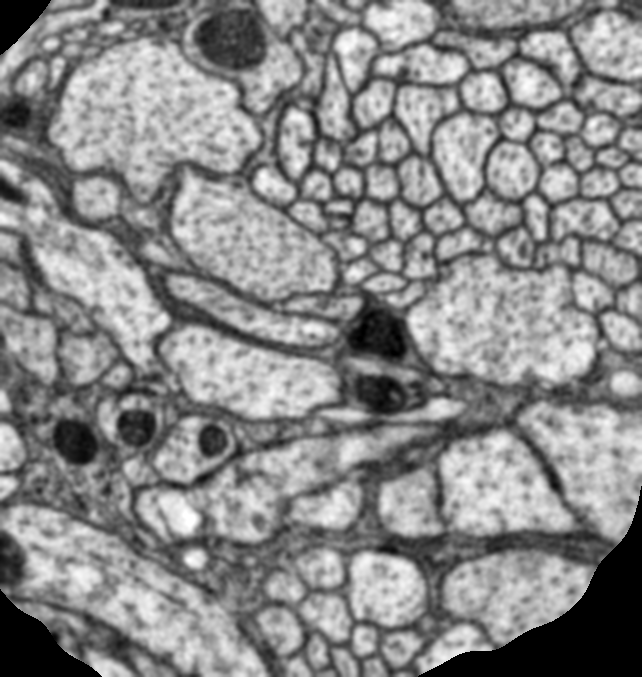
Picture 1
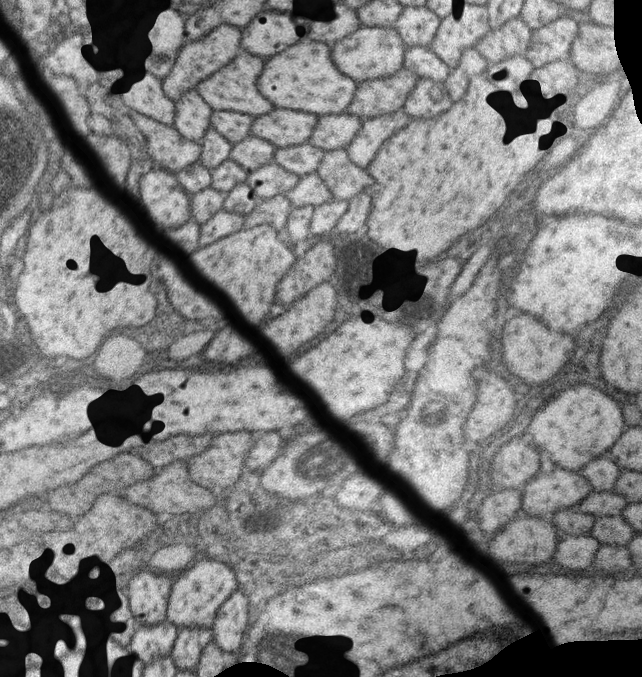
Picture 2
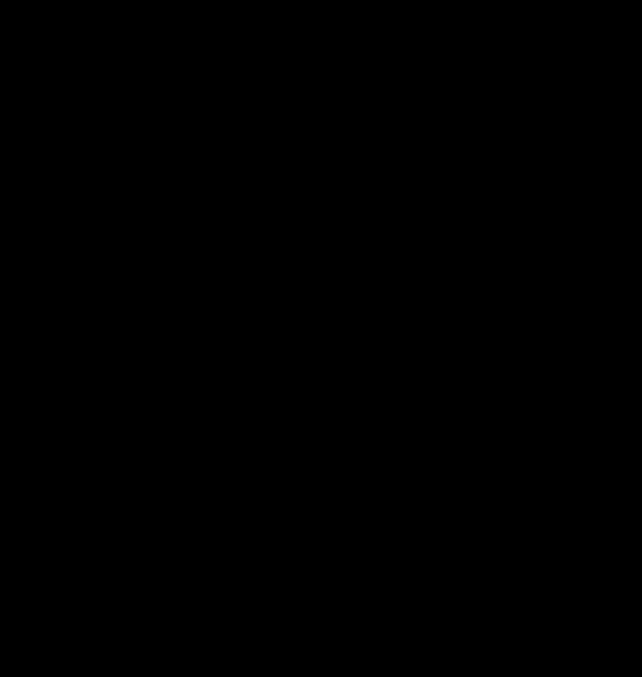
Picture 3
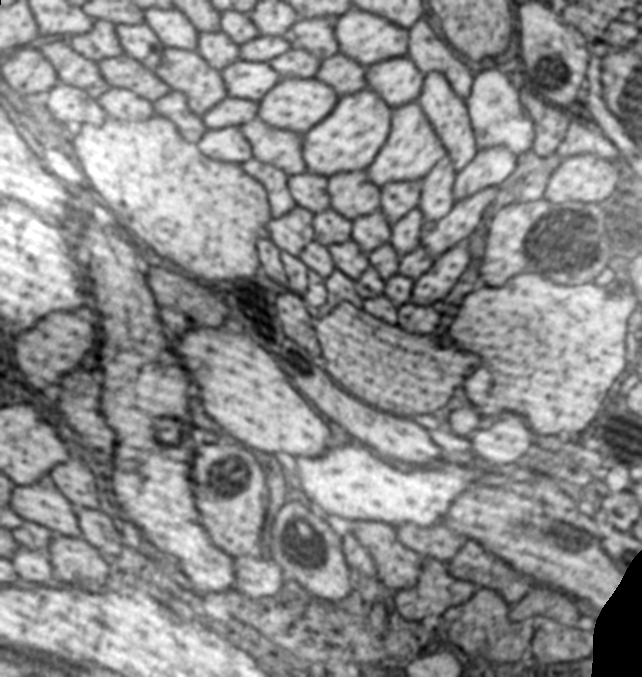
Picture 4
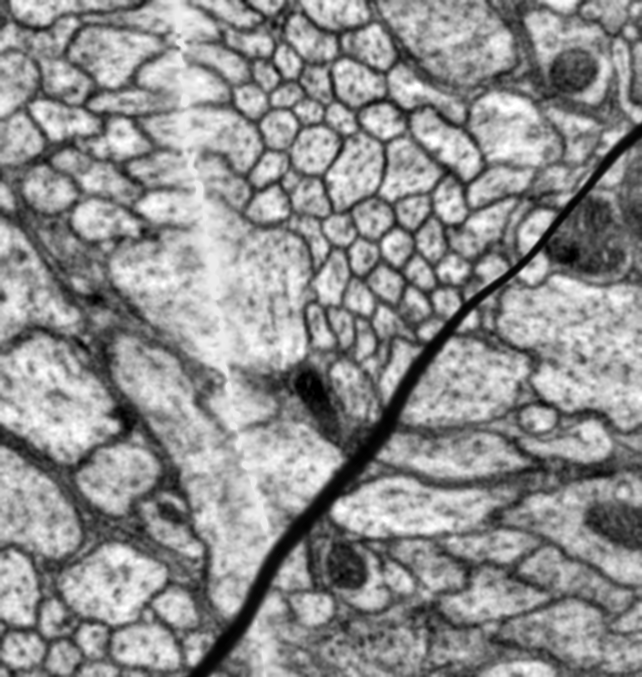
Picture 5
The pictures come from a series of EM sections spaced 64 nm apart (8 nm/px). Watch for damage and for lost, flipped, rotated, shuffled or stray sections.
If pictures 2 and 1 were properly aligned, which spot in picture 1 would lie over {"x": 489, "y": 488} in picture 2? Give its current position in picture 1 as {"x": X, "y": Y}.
{"x": 284, "y": 567}

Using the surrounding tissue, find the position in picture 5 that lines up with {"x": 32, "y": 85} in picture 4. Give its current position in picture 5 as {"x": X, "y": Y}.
{"x": 52, "y": 201}

